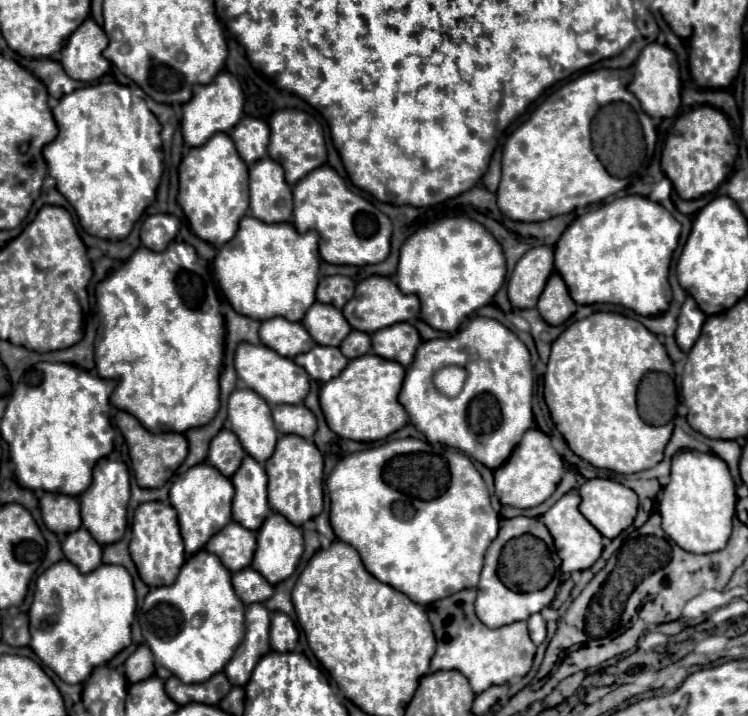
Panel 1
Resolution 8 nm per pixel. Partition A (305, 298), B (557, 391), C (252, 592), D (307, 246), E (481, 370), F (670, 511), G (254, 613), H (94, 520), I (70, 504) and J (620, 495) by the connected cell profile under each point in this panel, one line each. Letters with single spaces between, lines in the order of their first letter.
A D
B
C
E
F
G
H
I
J

